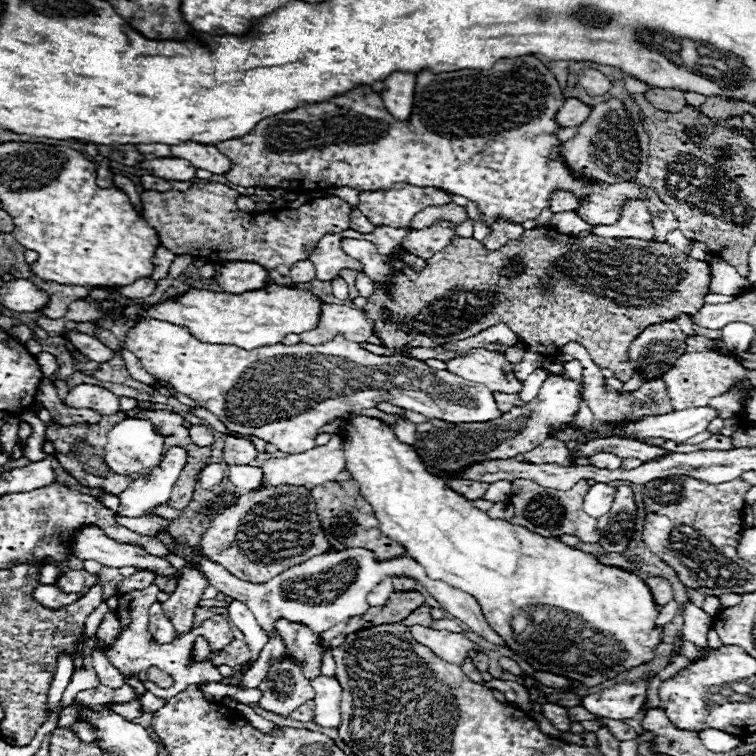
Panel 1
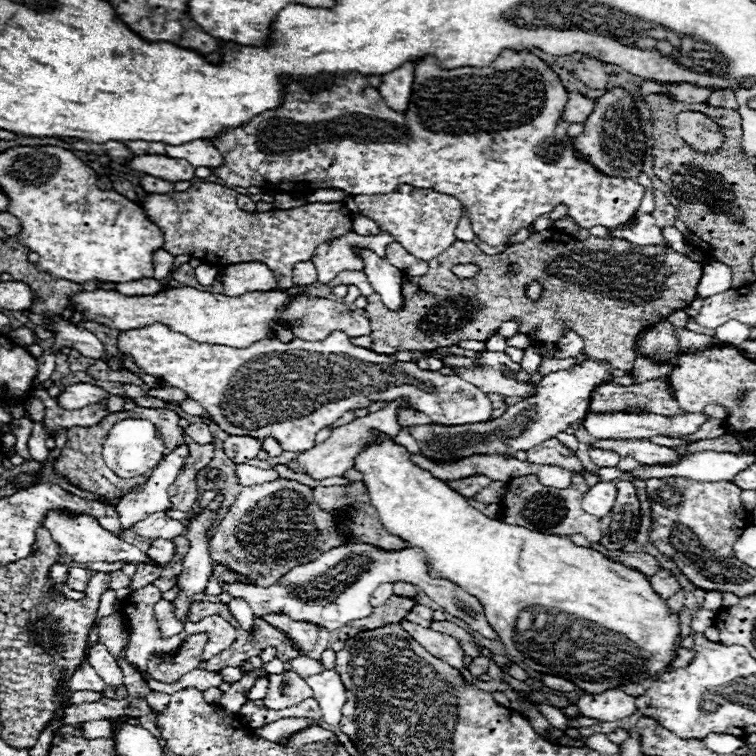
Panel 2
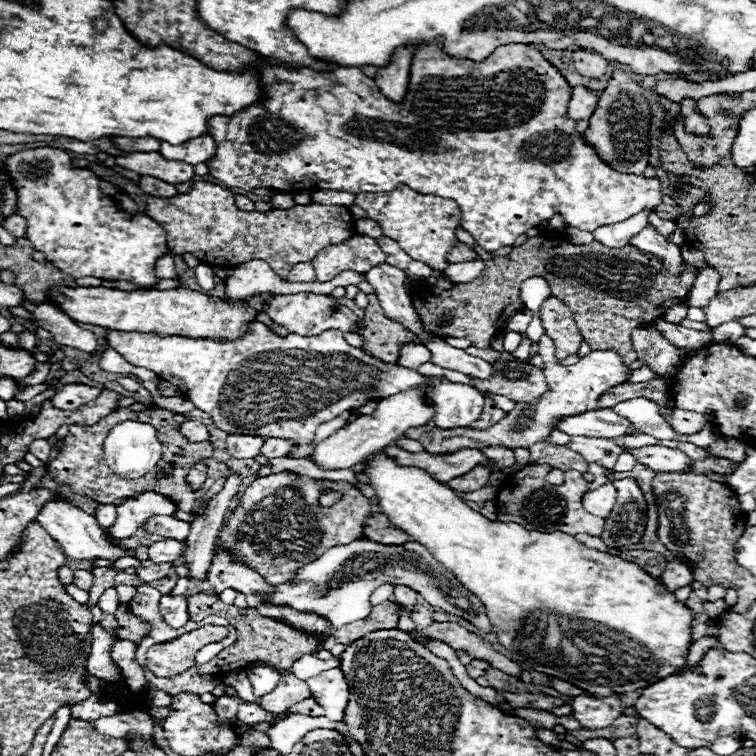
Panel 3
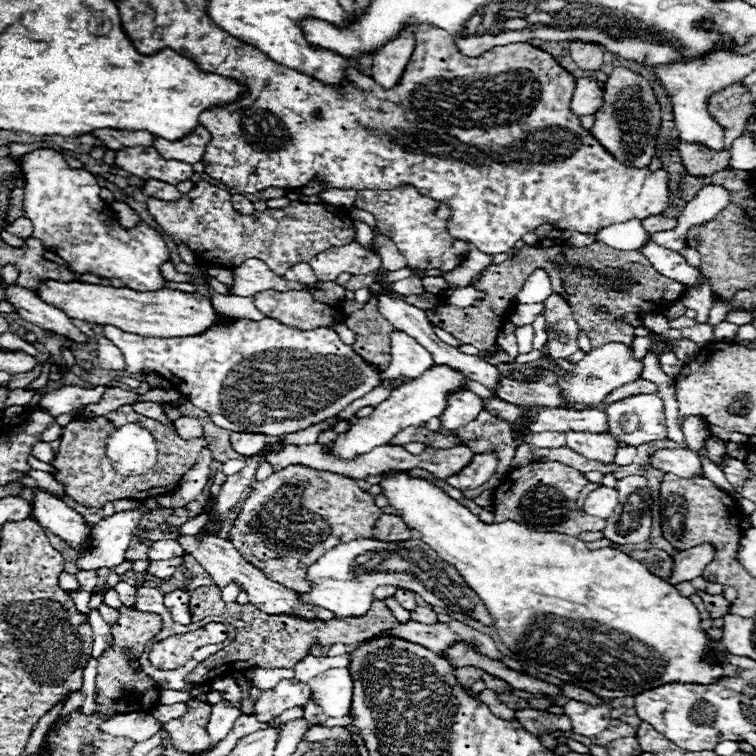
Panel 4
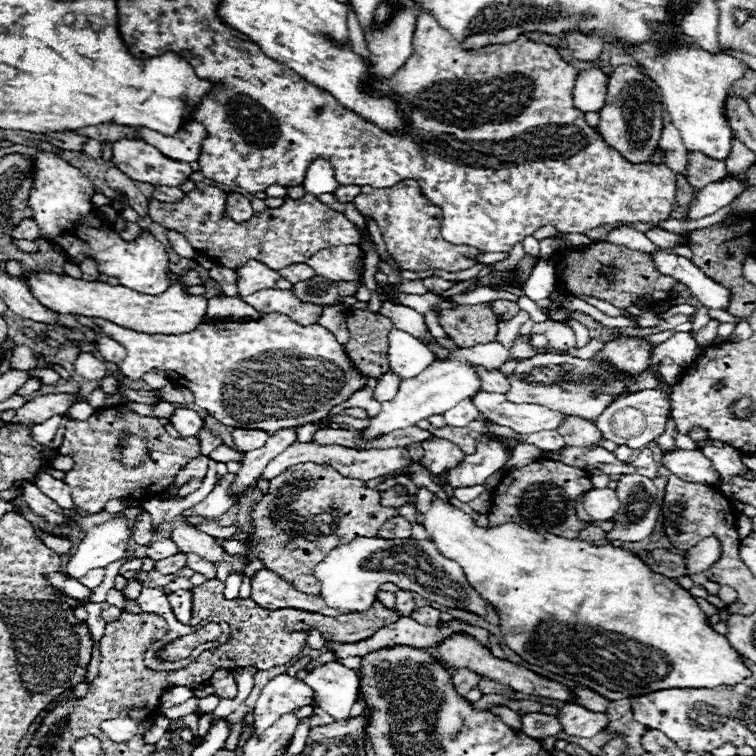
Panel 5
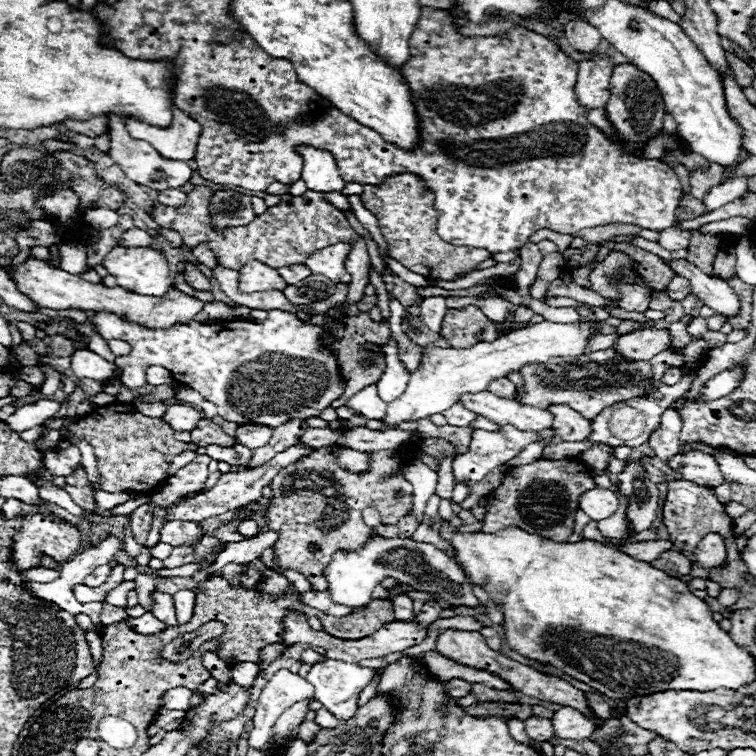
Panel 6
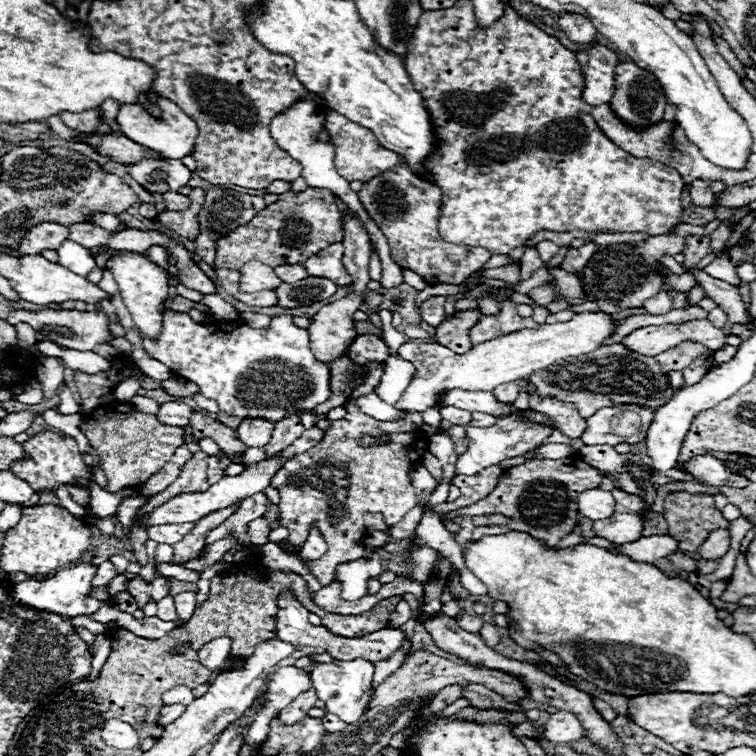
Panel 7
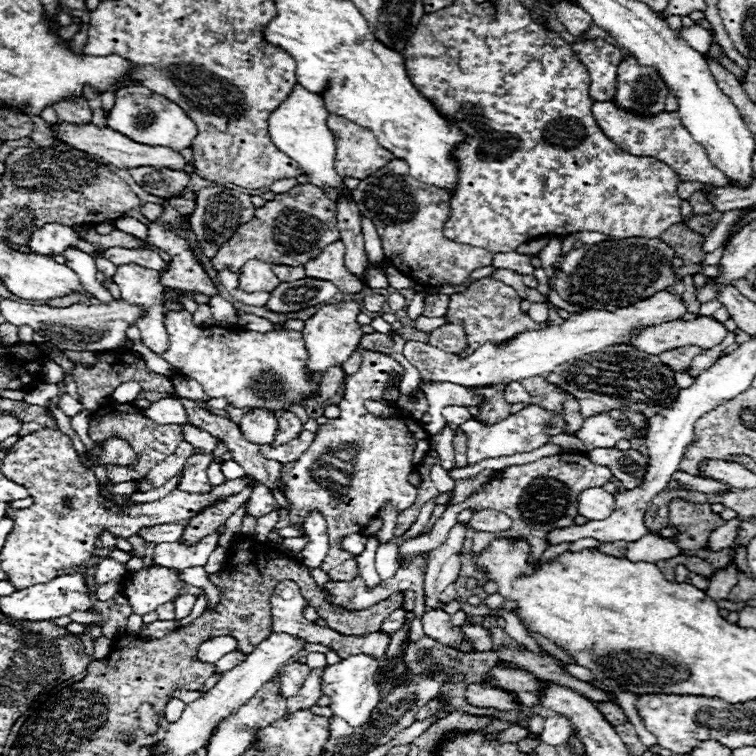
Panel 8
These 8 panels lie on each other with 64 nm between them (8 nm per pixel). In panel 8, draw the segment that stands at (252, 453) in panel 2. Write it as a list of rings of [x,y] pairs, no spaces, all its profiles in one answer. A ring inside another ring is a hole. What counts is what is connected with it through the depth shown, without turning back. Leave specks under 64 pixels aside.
[[[250,410],[240,420],[242,436],[252,444],[270,444],[278,430],[278,420],[266,410]]]

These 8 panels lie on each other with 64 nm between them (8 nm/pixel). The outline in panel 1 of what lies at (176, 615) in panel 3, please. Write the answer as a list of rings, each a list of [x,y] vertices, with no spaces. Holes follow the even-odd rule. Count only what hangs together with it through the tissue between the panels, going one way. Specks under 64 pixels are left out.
[[[154,602],[148,610],[148,630],[150,630],[156,644],[168,644],[174,638],[172,624],[162,616],[160,602]]]

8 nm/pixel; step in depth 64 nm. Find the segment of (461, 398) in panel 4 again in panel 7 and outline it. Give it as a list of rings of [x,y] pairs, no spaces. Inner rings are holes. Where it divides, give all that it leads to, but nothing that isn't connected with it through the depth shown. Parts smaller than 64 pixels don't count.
[[[446,406],[440,410],[440,416],[444,420],[448,420],[450,424],[456,424],[456,426],[466,426],[470,420],[472,420],[472,414],[468,410],[460,410],[456,406]]]

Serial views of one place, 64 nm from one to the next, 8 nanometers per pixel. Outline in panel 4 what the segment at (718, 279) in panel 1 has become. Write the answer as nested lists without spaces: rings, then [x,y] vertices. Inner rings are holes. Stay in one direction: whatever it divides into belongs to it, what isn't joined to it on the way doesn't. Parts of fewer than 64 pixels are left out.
[[[702,276],[702,282],[700,286],[694,286],[694,288],[688,288],[684,292],[684,296],[681,300],[682,304],[686,308],[691,308],[698,312],[698,318],[696,322],[704,324],[708,320],[708,310],[712,308],[712,286],[710,286],[710,280],[706,276]]]

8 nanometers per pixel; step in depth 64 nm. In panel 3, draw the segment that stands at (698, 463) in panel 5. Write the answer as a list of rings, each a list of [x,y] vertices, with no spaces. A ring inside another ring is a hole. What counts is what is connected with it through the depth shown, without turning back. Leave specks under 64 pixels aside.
[[[666,446],[628,448],[628,452],[632,452],[640,464],[650,466],[656,472],[682,472],[692,464],[692,460],[682,450]]]

